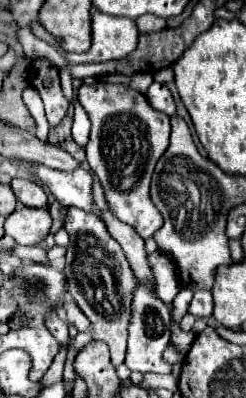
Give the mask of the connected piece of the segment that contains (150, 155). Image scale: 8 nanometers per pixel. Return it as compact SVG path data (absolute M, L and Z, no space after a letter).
M95 82L91 86L83 84L77 92L77 98L91 120L91 136L89 136L89 142L85 148L87 162L91 166L93 174L103 184L111 212L121 222L133 226L143 238L151 238L163 226L163 216L159 214L159 210L155 208L155 204L149 198L149 182L151 182L151 174L155 170L157 160L163 156L163 152L169 146L169 132L171 132L169 116L155 110L141 92L137 92L125 84L107 84L107 82Z

